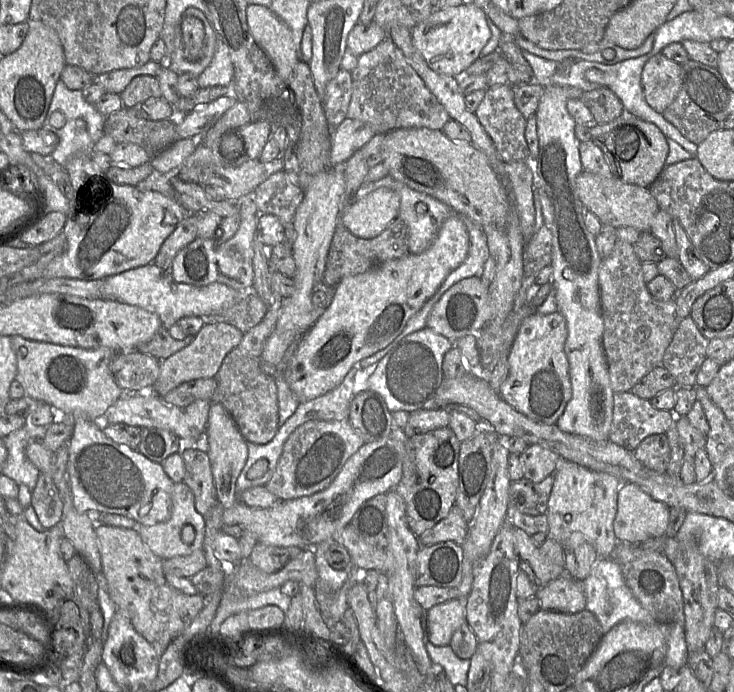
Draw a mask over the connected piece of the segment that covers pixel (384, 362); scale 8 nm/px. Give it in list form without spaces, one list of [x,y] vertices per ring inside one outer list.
[[[431,329],[413,332],[403,337],[372,369],[366,383],[360,384],[359,391],[372,390],[384,399],[391,413],[405,411],[411,414],[420,409],[437,409],[429,404],[443,380],[443,360],[454,342]]]

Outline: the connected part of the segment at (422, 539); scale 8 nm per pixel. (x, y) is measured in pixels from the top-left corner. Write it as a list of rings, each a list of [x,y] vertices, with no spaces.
[[[454,505],[448,515],[418,537],[421,546],[431,546],[441,542],[452,541],[461,545],[469,531],[461,509]]]

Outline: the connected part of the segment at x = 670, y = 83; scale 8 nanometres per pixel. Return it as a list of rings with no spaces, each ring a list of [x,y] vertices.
[[[662,54],[651,57],[644,65],[641,85],[647,104],[657,113],[662,114],[664,110],[676,98],[682,82],[682,66]]]

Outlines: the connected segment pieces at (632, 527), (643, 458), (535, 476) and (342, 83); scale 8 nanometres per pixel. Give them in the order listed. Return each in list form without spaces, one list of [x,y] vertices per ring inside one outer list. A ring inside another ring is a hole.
[[[621,483],[613,529],[619,542],[641,544],[665,536],[669,507],[633,483]]]
[[[666,433],[647,436],[633,450],[633,453],[646,468],[658,473],[665,473],[670,458],[670,447]]]
[[[537,444],[529,445],[520,455],[524,478],[532,482],[541,482],[549,475],[554,475],[561,459],[556,453]]]
[[[340,69],[326,86],[322,106],[329,126],[338,127],[346,118],[352,96],[352,74]]]

